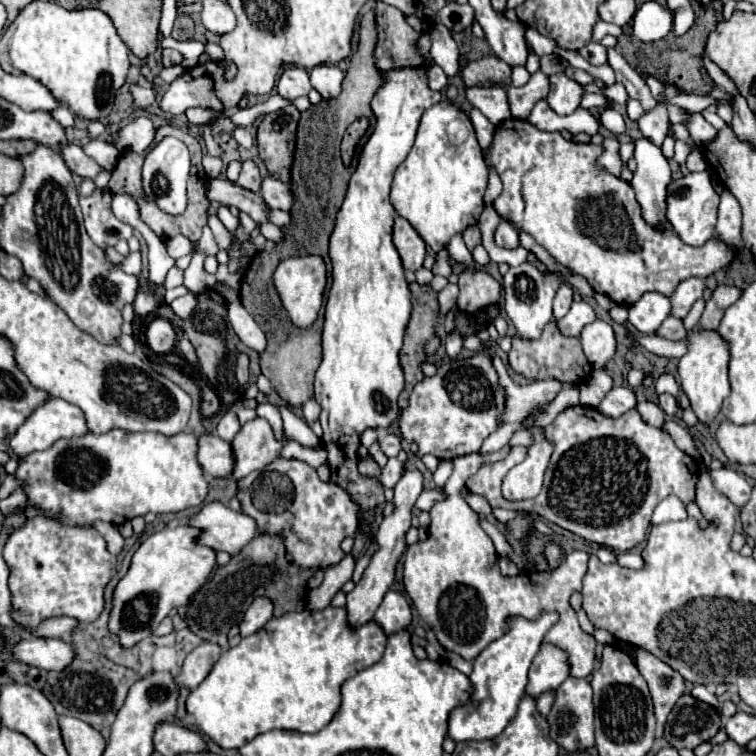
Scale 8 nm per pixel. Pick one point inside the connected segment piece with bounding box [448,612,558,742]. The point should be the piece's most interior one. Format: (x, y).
(500, 675)

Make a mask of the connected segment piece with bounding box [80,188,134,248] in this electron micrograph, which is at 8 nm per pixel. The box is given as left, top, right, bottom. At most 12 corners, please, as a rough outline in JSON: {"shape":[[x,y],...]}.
{"shape":[[96,188],[80,198],[86,230],[102,248],[134,234],[114,216],[114,194]]}

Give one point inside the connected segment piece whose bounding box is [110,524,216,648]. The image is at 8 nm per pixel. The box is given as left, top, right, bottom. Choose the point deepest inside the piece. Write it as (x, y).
(169, 566)

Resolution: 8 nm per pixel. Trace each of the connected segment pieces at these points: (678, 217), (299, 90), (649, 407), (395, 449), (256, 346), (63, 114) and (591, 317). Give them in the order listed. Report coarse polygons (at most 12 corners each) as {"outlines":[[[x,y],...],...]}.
{"outlines":[[[708,172],[670,182],[666,218],[688,246],[714,236]],[[288,66],[276,90],[284,98],[306,96],[312,86],[308,72]],[[644,400],[636,406],[642,420],[662,428],[666,414],[658,404]],[[382,434],[380,448],[386,456],[398,456],[400,438]],[[240,300],[228,304],[228,320],[252,350],[266,350],[266,336]],[[66,106],[52,112],[62,126],[74,126],[76,116]],[[576,300],[558,320],[564,336],[576,336],[596,320],[586,300]]]}

